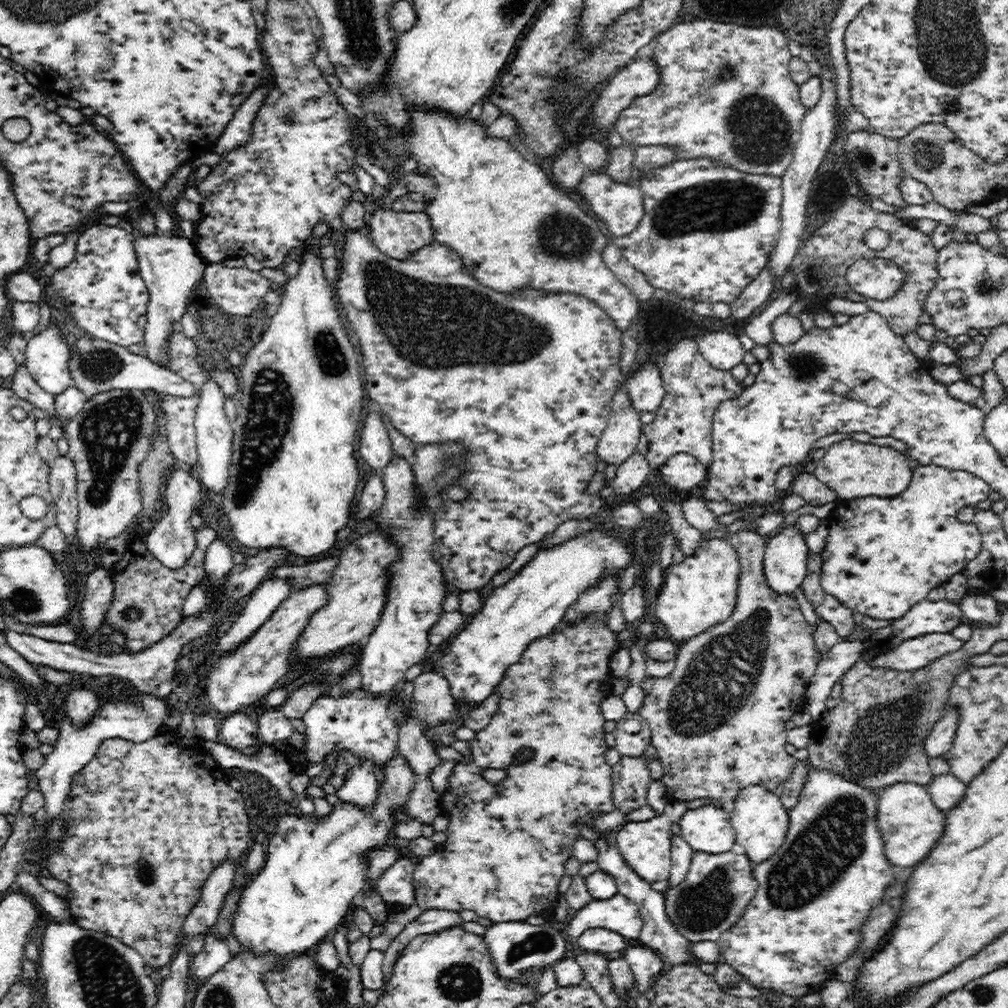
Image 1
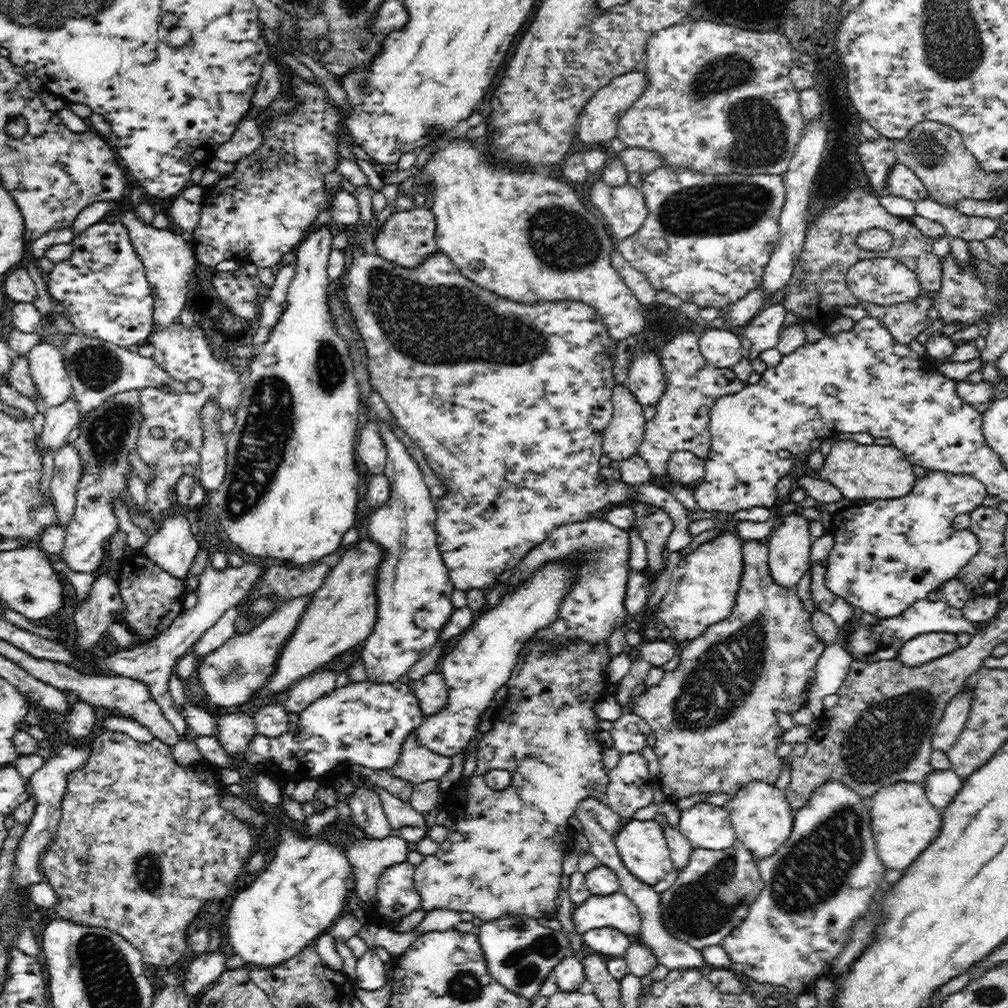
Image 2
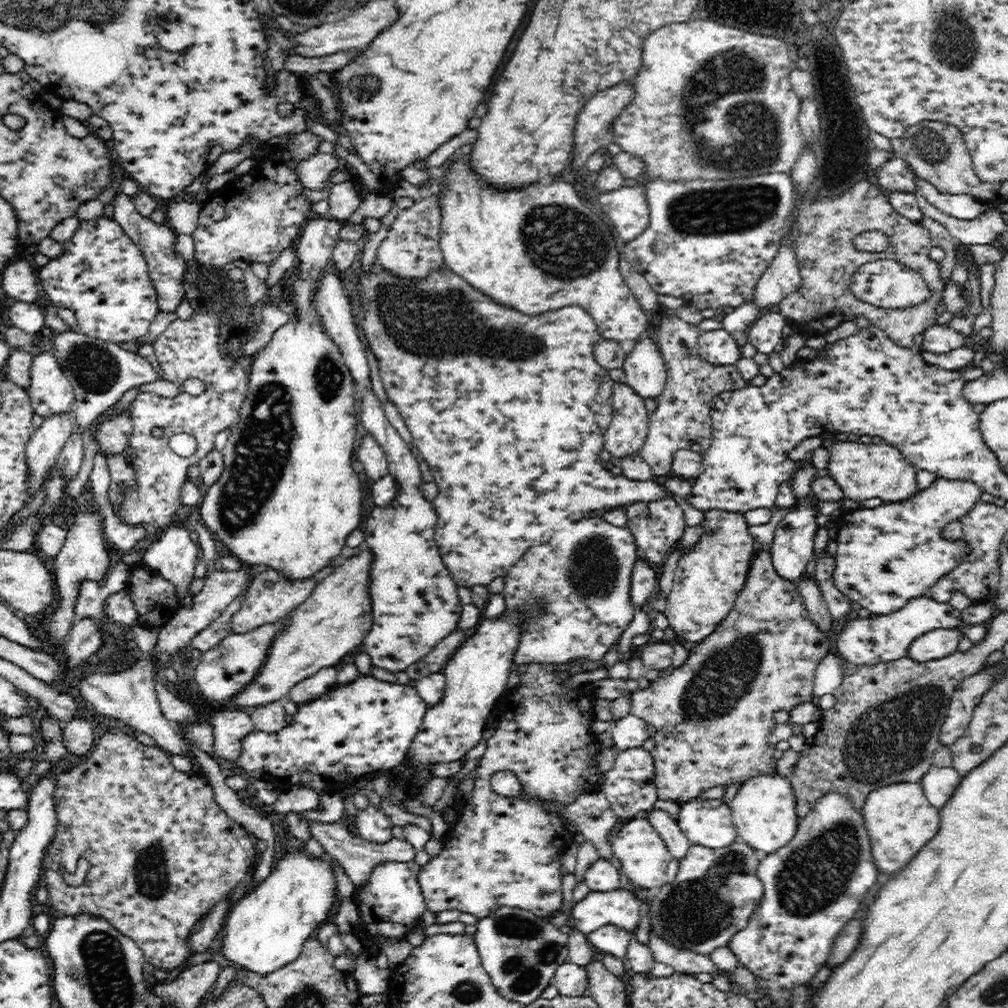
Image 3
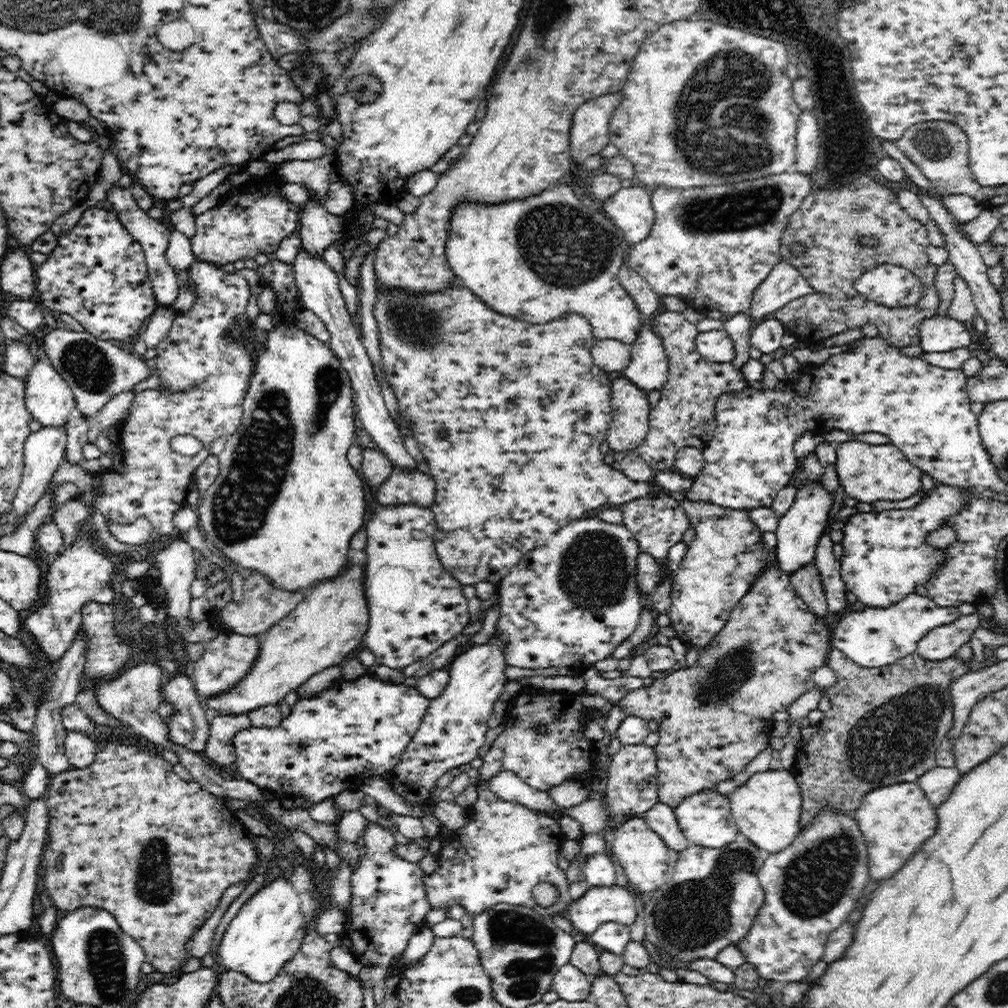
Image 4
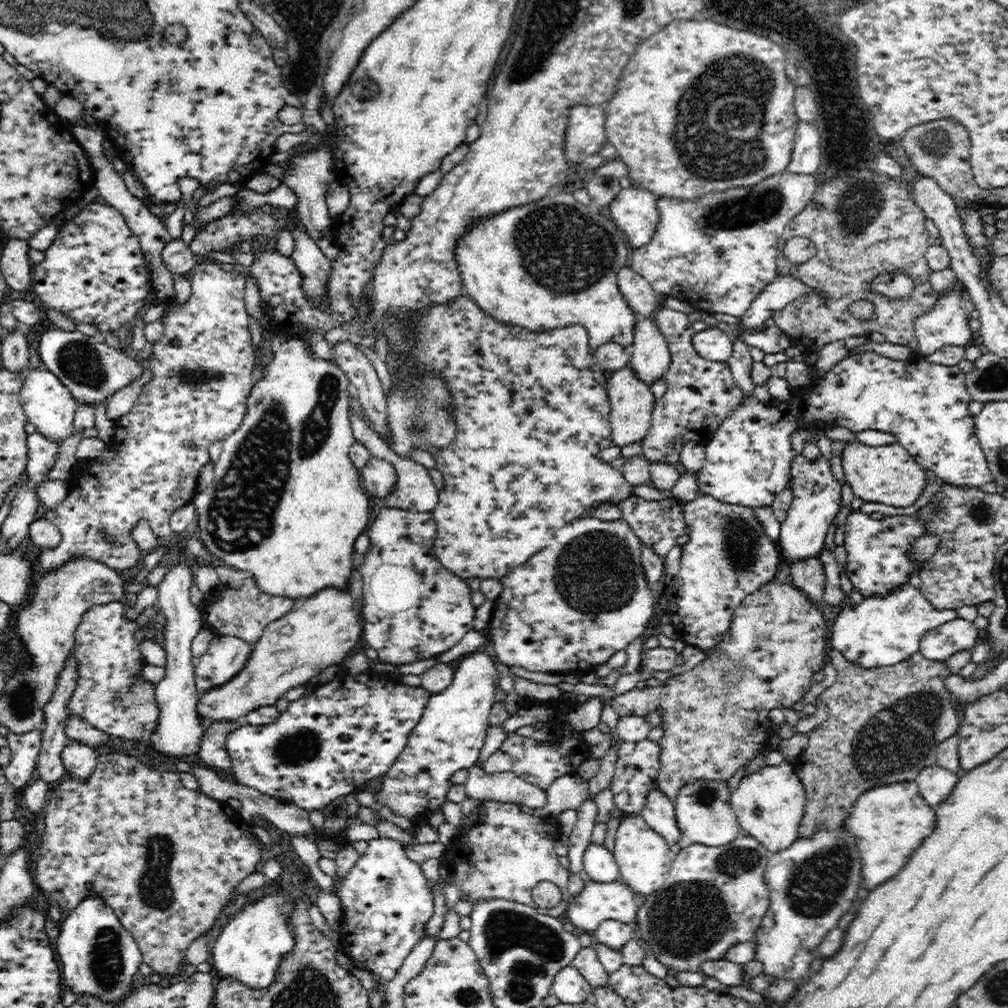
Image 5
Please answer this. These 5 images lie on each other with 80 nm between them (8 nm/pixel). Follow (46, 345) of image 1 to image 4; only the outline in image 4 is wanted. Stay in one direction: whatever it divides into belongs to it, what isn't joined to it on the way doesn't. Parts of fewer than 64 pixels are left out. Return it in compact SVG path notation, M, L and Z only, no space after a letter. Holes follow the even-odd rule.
M38 361L25 380L28 412L46 428L65 426L75 414L75 396L70 385L49 362Z

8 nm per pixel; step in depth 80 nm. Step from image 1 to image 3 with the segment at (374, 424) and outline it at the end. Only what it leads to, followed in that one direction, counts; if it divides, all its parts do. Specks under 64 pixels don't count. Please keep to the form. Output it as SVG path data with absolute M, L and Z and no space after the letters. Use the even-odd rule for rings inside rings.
M371 434L362 437L354 454L361 462L362 473L365 473L373 481L389 475L385 452Z

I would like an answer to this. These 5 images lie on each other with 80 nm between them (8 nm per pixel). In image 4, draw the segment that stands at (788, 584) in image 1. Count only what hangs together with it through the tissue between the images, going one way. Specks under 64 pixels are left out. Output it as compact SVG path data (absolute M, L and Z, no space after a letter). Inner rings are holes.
M816 478L797 488L797 499L790 510L779 518L775 533L777 545L773 548L773 552L779 568L784 573L792 574L798 568L802 568L802 565L812 563L815 558L818 540L822 539L825 534L826 521L829 518L828 513L833 504L833 494L823 488L821 483L822 479Z

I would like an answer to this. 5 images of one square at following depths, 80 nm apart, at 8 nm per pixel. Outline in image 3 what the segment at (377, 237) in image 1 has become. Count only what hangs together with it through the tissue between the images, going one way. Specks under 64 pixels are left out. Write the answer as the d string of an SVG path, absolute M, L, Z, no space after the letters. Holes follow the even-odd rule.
M431 194L415 202L410 208L399 211L386 238L377 248L376 260L384 270L402 278L422 280L432 270L445 266L438 242L440 240L440 220L442 220L442 207L438 205L438 202L440 202L440 195Z

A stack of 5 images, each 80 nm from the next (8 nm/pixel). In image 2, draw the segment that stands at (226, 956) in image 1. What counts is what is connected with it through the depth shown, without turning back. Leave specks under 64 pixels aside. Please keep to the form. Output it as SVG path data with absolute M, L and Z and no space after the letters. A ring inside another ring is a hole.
M218 949L212 954L198 955L198 958L190 962L184 980L182 980L182 988L190 998L198 998L200 994L218 981L218 978L226 970L226 954Z

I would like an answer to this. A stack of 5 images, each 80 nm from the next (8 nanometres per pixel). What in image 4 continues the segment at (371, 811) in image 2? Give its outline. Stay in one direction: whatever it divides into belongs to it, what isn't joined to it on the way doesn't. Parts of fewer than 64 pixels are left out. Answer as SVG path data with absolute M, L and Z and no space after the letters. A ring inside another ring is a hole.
M368 821L368 830L364 832L364 842L365 842L365 851L359 860L358 866L352 871L352 876L350 879L351 882L351 897L349 902L349 907L347 908L347 916L348 918L345 920L344 931L346 937L350 938L352 941L352 953L356 955L362 967L371 967L371 966L382 966L384 968L389 968L392 972L391 965L395 962L395 960L400 959L401 955L406 951L408 947L408 942L410 942L410 938L414 935L414 933L418 932L420 928L426 922L426 916L428 916L428 912L432 910L432 905L430 905L430 901L428 901L428 897L426 897L426 887L424 887L424 873L422 869L420 869L420 865L415 863L414 861L407 861L402 859L402 857L396 855L394 853L394 848L398 846L398 842L394 839L394 835L390 831L386 831L380 827L380 825L374 825Z

